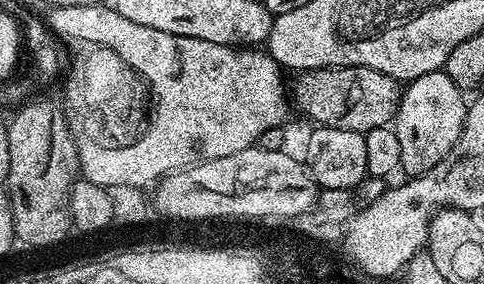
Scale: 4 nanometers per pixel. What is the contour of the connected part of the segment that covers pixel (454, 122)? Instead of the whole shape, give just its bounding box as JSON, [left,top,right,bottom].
[395,69,466,176]

